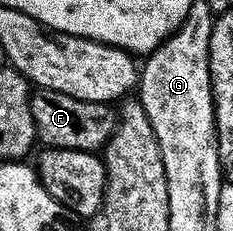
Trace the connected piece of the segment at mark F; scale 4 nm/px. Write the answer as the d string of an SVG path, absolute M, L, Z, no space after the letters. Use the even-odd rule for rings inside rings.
M35 89L30 95L32 120L38 133L37 141L43 147L72 148L73 150L101 151L114 135L116 110L105 102L76 100L76 96L64 96L64 92Z

